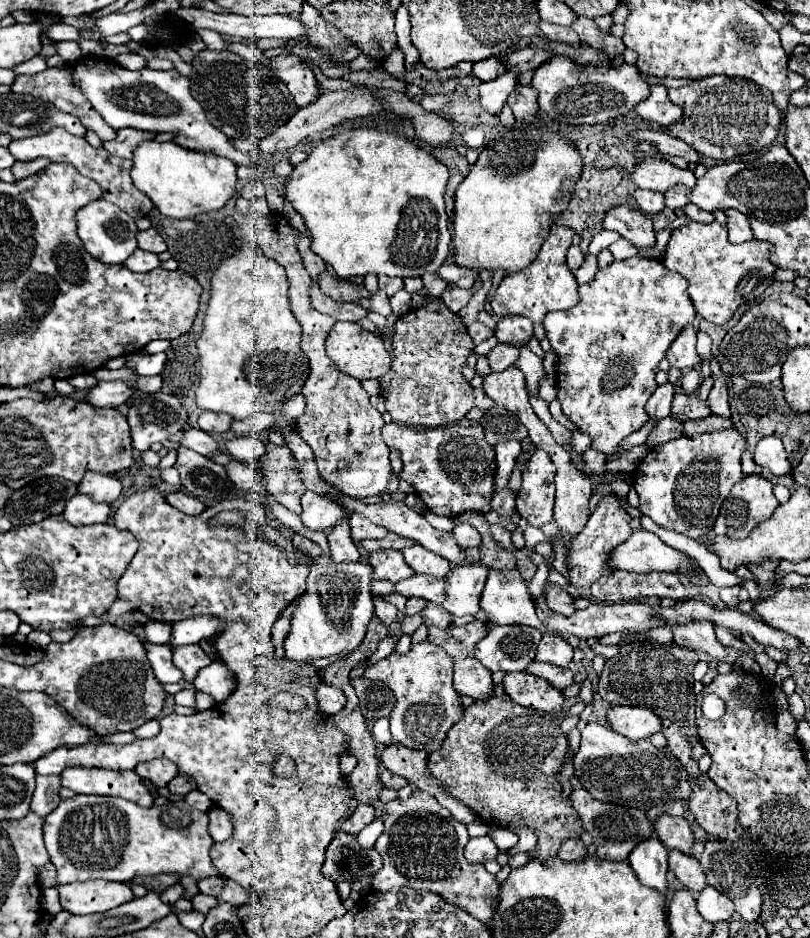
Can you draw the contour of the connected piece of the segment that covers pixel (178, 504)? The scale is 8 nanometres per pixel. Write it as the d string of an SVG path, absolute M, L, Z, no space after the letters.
M181 491L169 493L169 495L167 495L167 501L169 501L175 509L179 509L179 511L183 511L183 513L187 513L187 515L199 515L199 513L205 509L205 505L203 505L199 499L191 497L191 495L185 495L185 493L181 493Z

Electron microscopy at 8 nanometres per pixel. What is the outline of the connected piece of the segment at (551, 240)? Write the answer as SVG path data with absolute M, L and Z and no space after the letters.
M553 225L547 241L543 243L543 247L537 255L537 259L527 269L523 269L519 273L509 273L503 277L501 285L497 287L495 297L491 301L493 313L497 317L521 315L521 317L531 319L533 323L541 323L549 311L569 309L569 307L579 303L577 281L565 263L565 251L571 245L571 237L573 237L573 231L569 227Z

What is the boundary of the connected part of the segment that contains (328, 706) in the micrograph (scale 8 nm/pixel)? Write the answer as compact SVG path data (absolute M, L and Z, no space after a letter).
M321 683L317 687L317 701L319 701L319 707L321 707L321 711L325 715L339 713L345 707L345 703L347 703L347 699L345 699L345 695L343 695L341 689L325 685L325 683Z

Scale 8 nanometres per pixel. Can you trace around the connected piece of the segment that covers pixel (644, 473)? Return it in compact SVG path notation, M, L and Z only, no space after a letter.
M725 429L717 433L705 433L695 437L679 437L673 441L667 441L663 445L653 447L639 463L639 467L633 473L633 487L639 495L639 511L643 515L649 515L659 527L671 529L675 533L681 533L691 539L701 539L713 531L717 513L725 497L729 495L731 487L743 479L741 471L741 453L747 449L745 439L735 429Z

